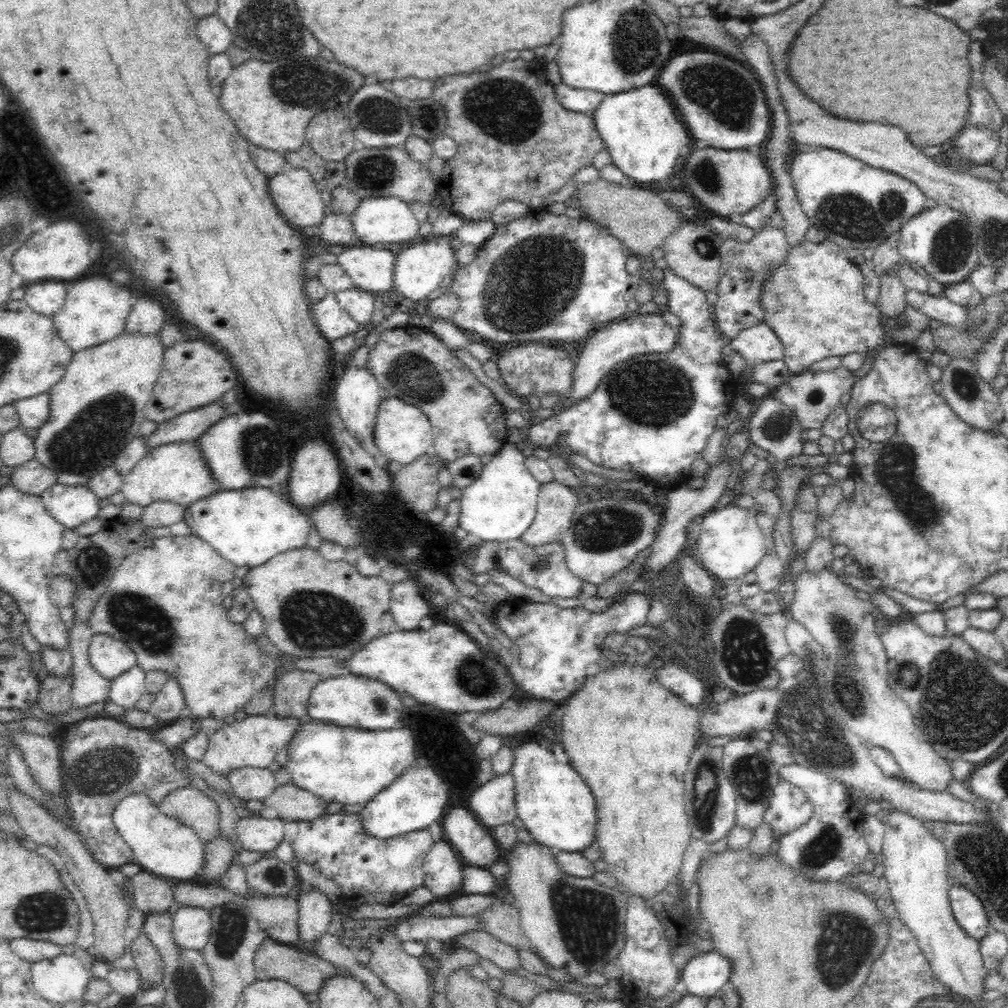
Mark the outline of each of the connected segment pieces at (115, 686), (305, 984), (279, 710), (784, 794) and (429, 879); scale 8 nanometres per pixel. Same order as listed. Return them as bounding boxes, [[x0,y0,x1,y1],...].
[[107,665,145,710],[254,936,342,994],[271,667,322,723],[763,779,812,838],[423,836,463,900]]

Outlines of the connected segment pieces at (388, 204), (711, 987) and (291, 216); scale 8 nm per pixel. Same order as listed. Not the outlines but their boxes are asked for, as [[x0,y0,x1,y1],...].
[[351,196,420,244],[679,952,731,997],[268,168,326,230]]

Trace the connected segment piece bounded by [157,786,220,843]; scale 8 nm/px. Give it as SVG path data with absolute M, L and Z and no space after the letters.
M192 786L169 792L157 807L166 816L192 829L203 843L218 837L220 814L217 805Z

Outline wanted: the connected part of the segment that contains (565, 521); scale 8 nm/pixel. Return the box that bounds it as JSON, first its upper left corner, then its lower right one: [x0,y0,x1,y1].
[520,481,582,547]

